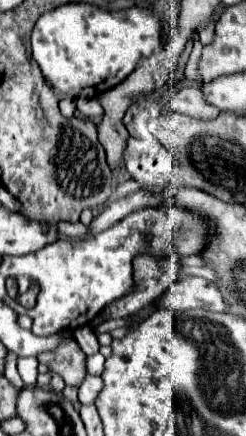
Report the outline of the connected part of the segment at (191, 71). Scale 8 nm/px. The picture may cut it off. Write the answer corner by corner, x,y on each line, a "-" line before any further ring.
197,31
193,33
192,39
194,46
186,65
186,79
190,79
190,81
196,81
198,85
202,85
202,81
200,81
200,73
198,73
198,59
200,59
203,45
198,43

